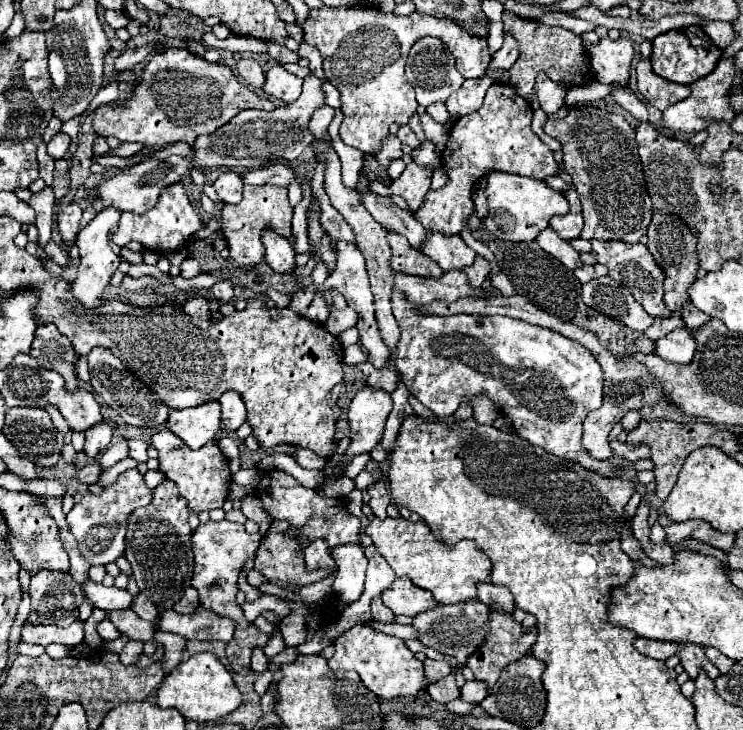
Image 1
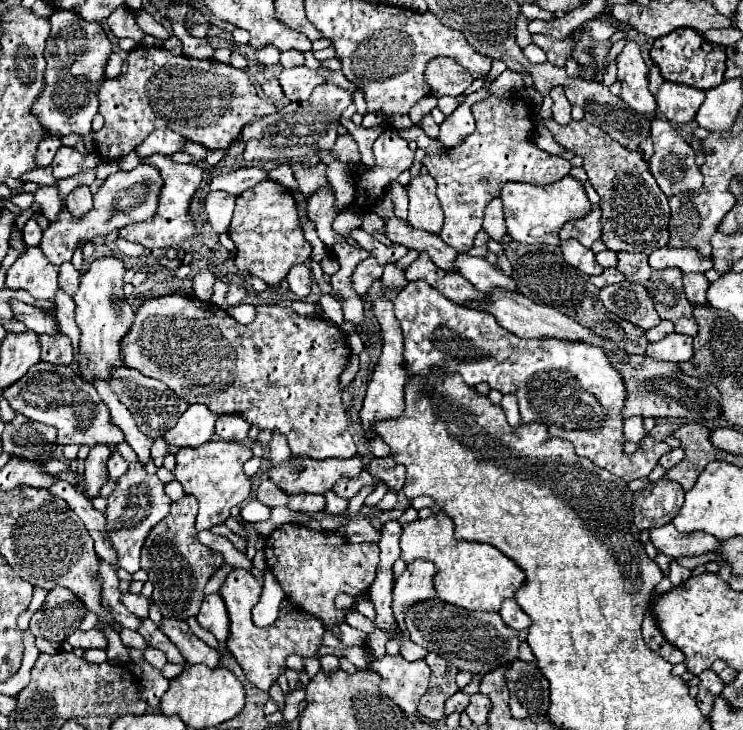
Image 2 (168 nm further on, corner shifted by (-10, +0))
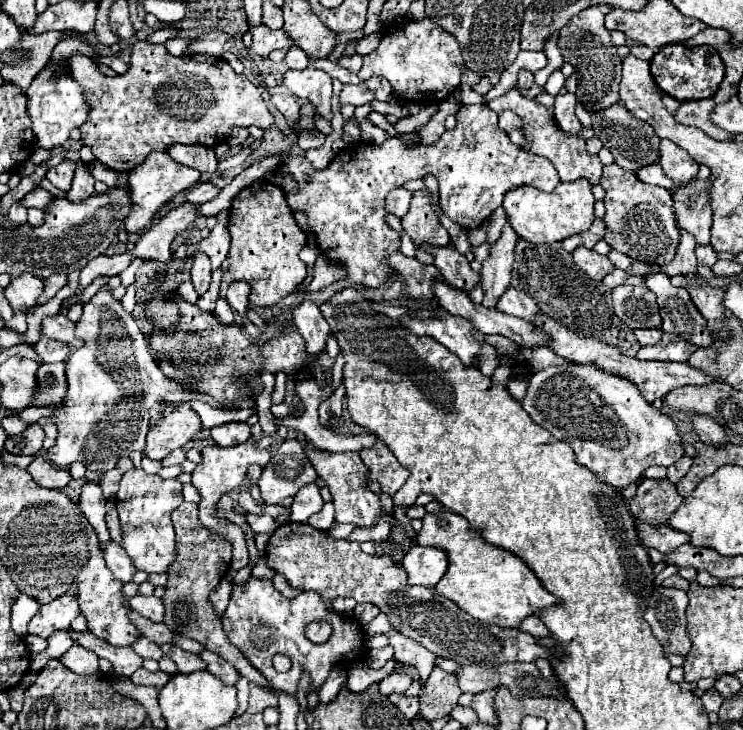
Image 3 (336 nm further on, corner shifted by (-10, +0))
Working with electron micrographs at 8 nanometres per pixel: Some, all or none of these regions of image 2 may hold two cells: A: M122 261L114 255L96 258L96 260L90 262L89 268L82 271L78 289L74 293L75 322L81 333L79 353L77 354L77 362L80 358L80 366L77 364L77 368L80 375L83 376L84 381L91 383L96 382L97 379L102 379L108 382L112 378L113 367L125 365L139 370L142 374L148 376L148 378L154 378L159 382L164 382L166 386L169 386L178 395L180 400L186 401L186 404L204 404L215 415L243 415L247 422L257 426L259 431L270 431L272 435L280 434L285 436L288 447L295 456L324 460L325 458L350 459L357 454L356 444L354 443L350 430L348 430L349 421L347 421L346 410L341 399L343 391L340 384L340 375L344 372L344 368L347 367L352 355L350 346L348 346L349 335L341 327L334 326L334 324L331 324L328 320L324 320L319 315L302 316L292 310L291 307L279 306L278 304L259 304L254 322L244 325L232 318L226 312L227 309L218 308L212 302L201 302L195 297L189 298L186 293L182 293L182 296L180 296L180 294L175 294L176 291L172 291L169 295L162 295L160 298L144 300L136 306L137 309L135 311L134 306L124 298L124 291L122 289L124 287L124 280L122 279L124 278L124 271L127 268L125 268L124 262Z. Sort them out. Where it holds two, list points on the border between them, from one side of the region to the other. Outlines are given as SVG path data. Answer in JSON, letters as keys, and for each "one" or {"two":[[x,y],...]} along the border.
{"A":{"two":[[135,311],[128,330],[118,343],[119,354],[125,364]]}}

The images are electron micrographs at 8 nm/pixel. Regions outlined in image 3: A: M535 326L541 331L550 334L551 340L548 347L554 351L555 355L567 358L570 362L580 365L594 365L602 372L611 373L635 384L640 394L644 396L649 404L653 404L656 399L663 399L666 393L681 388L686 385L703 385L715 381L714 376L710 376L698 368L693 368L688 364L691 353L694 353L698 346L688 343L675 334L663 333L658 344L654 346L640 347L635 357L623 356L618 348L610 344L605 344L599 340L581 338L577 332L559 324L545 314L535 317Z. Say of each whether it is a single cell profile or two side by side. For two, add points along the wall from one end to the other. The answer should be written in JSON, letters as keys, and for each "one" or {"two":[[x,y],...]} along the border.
{"A":{"two":[[635,357],[643,360],[687,361]]}}

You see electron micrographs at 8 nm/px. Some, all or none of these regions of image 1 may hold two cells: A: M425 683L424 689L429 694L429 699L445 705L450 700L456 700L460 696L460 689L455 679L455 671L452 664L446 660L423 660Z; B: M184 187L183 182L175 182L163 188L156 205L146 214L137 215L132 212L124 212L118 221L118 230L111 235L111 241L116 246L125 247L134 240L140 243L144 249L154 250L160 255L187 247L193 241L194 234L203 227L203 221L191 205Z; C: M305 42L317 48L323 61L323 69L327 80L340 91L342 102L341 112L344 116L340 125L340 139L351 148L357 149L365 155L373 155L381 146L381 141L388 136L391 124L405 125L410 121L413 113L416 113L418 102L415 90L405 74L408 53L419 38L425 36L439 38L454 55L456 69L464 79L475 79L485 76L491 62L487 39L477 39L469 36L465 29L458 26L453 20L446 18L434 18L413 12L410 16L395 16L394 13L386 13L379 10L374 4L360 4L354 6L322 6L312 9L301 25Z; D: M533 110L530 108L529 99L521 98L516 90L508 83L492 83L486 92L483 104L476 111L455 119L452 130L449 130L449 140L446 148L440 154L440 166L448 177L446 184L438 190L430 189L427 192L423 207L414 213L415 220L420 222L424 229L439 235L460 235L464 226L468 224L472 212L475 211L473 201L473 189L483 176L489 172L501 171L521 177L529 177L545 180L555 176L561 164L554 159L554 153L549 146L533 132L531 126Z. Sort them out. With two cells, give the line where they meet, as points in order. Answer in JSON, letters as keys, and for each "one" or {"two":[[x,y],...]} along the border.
{"A":{"two":[[453,671],[433,683],[426,690]]},"B":"one","C":"one","D":"one"}

